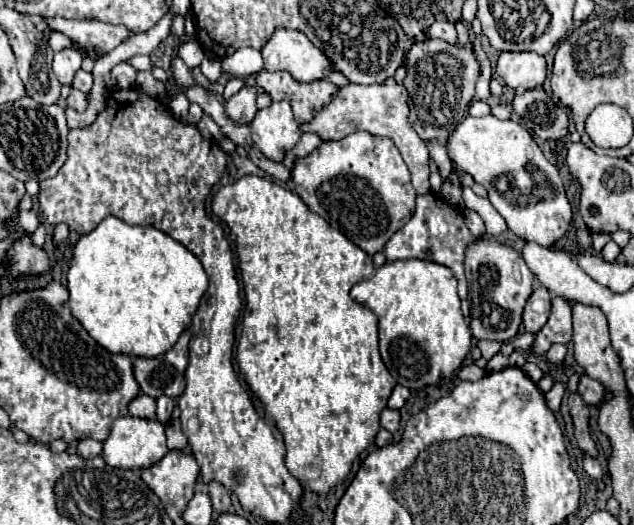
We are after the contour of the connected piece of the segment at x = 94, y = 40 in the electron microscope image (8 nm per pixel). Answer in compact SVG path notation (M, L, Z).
M54 18L46 20L52 30L64 32L70 36L76 44L88 46L96 52L110 52L114 50L122 40L132 36L132 32L124 26L114 26L114 24L104 24L96 20L64 20L64 18Z

